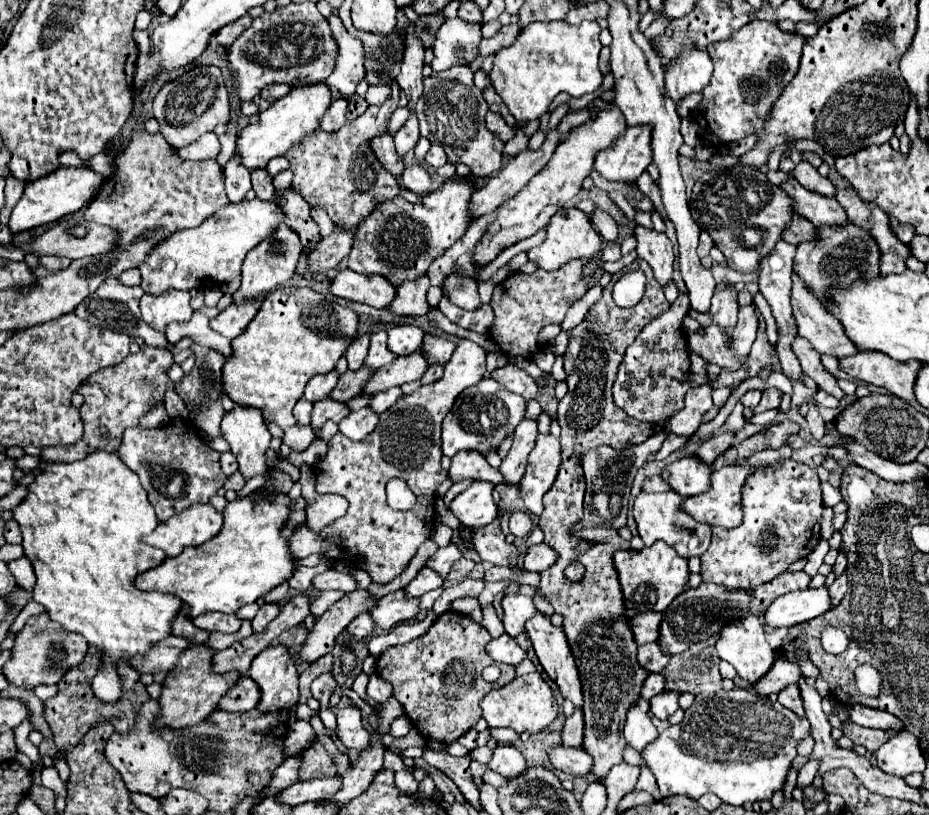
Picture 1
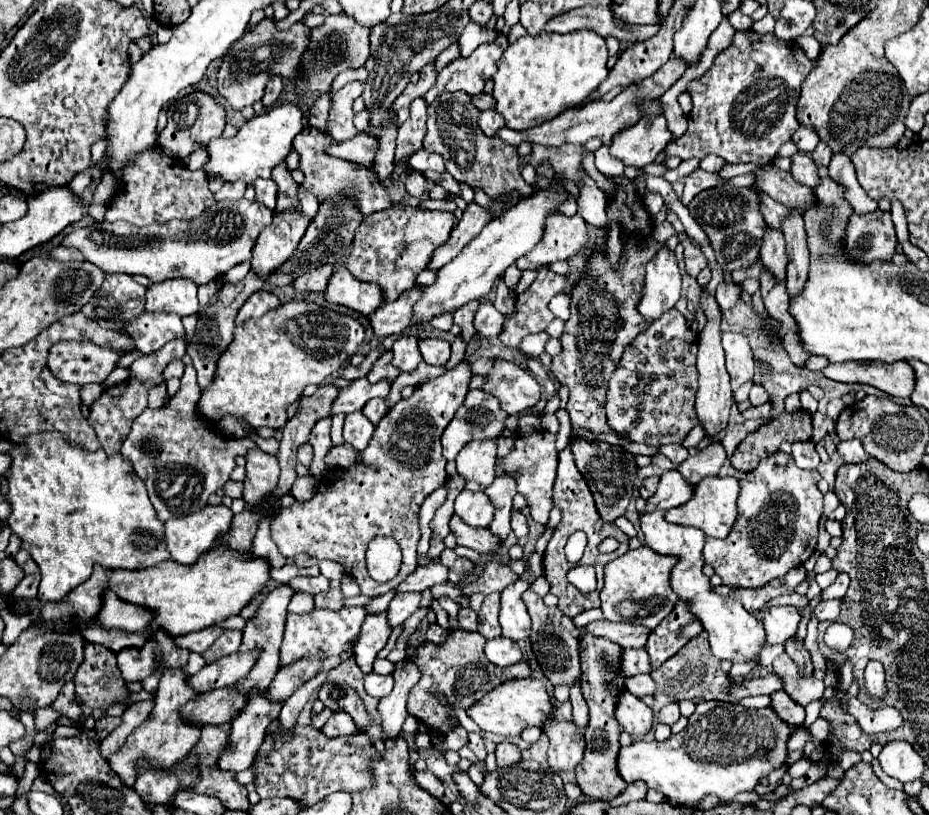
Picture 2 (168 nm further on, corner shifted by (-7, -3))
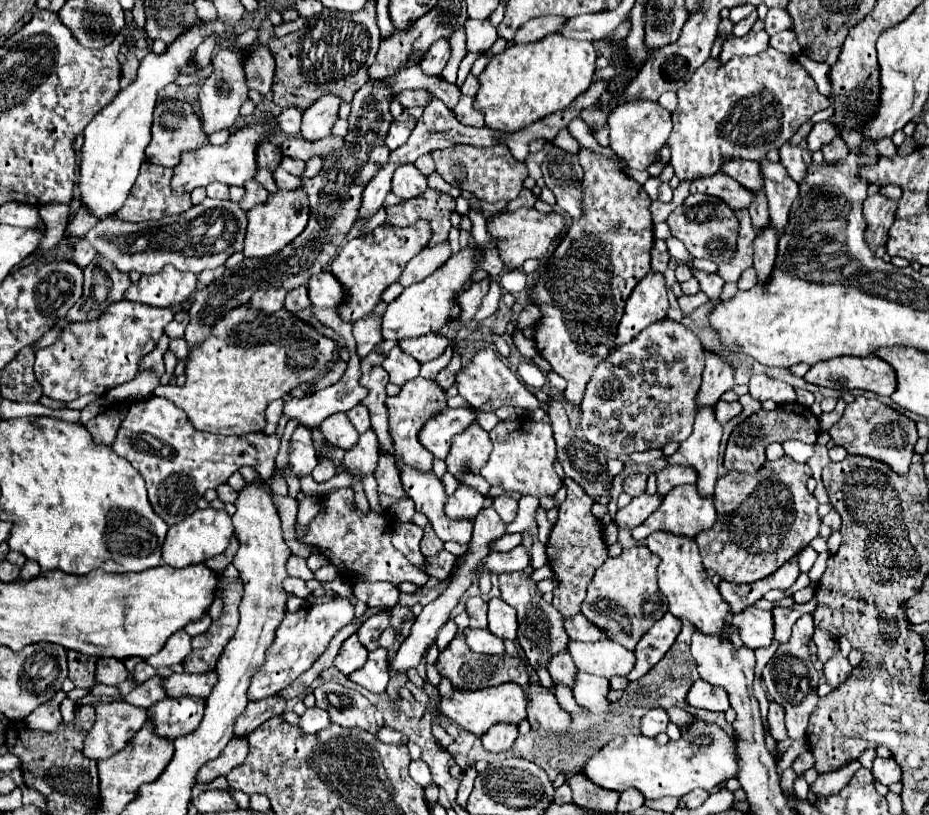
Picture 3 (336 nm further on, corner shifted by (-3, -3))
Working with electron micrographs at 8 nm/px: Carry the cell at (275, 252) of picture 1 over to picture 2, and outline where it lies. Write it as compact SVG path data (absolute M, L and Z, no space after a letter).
M301 207L299 211L275 213L273 223L267 225L255 241L251 269L263 279L271 275L297 249L309 223L311 217Z

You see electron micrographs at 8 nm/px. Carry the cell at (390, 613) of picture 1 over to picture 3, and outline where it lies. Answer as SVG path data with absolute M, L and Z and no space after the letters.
M353 633L343 645L341 645L341 651L335 659L335 667L345 673L345 675L351 675L353 671L357 671L359 667L363 667L367 663L367 655L369 651L363 647L363 643L359 641L357 633Z

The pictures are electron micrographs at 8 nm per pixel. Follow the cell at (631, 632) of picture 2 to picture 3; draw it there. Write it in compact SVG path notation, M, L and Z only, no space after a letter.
M573 615L565 619L565 629L569 639L573 641L601 641L601 639L611 639L611 635L607 635L607 631L603 631L601 627L595 627L591 621L583 619L583 615Z

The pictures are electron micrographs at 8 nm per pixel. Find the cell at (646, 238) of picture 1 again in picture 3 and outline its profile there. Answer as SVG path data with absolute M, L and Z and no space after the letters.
M649 271L635 287L625 305L625 315L617 327L615 347L629 343L639 331L663 319L669 309L667 285L661 273Z

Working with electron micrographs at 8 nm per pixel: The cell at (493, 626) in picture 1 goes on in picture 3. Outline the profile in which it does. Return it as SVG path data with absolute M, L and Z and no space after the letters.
M471 597L467 601L467 615L471 617L471 629L485 629L487 627L487 603L481 597Z

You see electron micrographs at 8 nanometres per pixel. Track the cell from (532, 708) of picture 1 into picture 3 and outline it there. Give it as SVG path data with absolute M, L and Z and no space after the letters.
M503 683L503 685L497 685L497 687L479 689L479 691L459 691L459 689L455 689L451 699L443 697L441 713L451 717L453 721L457 721L469 733L481 737L489 731L489 727L493 727L497 723L519 725L523 719L527 719L527 705L529 705L529 697L527 697L527 693L521 685Z

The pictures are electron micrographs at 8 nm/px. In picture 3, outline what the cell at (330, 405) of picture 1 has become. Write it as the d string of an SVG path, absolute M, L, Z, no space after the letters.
M299 425L291 437L291 451L289 451L289 463L291 463L291 471L297 477L309 475L317 463L319 463L319 455L313 443L313 429L311 427L303 427Z

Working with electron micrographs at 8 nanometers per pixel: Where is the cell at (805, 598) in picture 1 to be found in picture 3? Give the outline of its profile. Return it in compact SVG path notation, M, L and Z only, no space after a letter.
M749 607L743 613L733 615L733 627L741 631L741 641L749 649L769 647L773 643L773 613Z

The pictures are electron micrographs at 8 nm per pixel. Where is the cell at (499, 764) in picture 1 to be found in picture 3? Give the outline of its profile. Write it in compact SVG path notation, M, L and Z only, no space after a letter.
M499 723L497 727L491 727L491 731L487 731L481 741L483 741L483 747L491 753L501 753L501 751L507 751L513 741L517 739L517 727L507 727L505 723Z

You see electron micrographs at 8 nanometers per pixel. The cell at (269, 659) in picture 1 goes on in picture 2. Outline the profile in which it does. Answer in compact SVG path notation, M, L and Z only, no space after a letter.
M251 695L251 703L245 705L243 713L231 721L231 751L223 751L219 767L225 771L243 771L251 767L257 749L263 743L267 725L279 717L281 703L271 703L263 695Z

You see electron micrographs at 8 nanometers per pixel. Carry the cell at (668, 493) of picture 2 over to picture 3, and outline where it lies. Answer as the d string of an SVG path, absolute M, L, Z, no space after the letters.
M643 493L639 497L635 497L627 507L619 509L617 515L615 515L615 521L619 527L637 527L641 525L659 505L663 503L663 495L659 493Z

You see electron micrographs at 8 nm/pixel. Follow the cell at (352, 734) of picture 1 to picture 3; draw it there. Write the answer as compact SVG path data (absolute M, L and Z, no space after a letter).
M311 707L305 711L305 715L299 721L299 727L307 733L319 733L323 729L327 729L331 725L331 717L327 711L319 709L319 707Z

